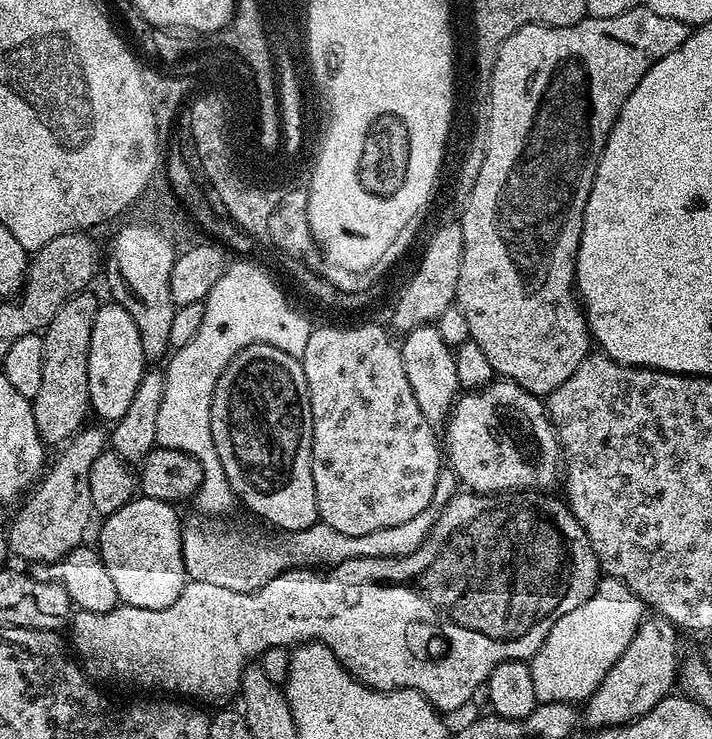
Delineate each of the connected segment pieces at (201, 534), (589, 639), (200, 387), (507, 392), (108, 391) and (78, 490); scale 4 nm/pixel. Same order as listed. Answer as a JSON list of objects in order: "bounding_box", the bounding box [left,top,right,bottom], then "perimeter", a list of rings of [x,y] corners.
[{"bounding_box":[182,507,437,592],"perimeter":[[[429,507],[422,510],[422,514],[414,514],[410,522],[386,526],[382,530],[370,530],[370,534],[357,536],[338,534],[338,530],[319,522],[306,530],[272,534],[276,536],[263,536],[260,532],[239,532],[236,528],[219,528],[216,522],[185,523],[182,528],[184,574],[188,580],[210,582],[210,586],[226,586],[226,590],[235,592],[253,592],[289,568],[324,570],[359,556],[382,558],[410,554],[428,537],[436,517],[437,513]]]},{"bounding_box":[530,575,646,704],"perimeter":[[[605,575],[582,606],[562,614],[546,634],[546,642],[532,656],[530,667],[534,694],[541,704],[572,704],[587,701],[602,678],[630,646],[634,634],[646,619],[646,605],[620,580]]]},{"bounding_box":[156,260,313,518],"perimeter":[[[240,260],[237,264],[229,263],[202,303],[204,313],[202,326],[198,326],[198,334],[194,334],[194,338],[190,338],[186,346],[175,349],[167,361],[168,368],[163,369],[166,378],[166,394],[162,394],[162,407],[158,410],[156,442],[159,447],[182,450],[186,454],[195,456],[196,461],[202,466],[202,486],[196,491],[194,505],[196,504],[198,511],[208,515],[205,517],[216,518],[219,512],[237,507],[238,504],[236,494],[232,491],[230,482],[222,470],[222,462],[214,446],[214,434],[210,430],[210,406],[218,378],[224,373],[226,366],[230,366],[232,359],[251,344],[269,344],[291,356],[303,357],[313,325],[308,324],[307,318],[302,313],[295,312],[288,305],[283,290],[258,265],[251,264],[248,260]]]},{"bounding_box":[442,378,562,494],"perimeter":[[[503,378],[493,379],[492,383],[487,384],[484,388],[478,388],[475,390],[468,390],[463,393],[453,404],[451,412],[446,417],[446,427],[443,429],[444,438],[442,434],[442,444],[446,449],[446,464],[456,471],[455,479],[461,480],[463,487],[469,492],[477,494],[504,494],[507,488],[516,488],[512,490],[552,490],[555,484],[562,476],[562,453],[560,450],[560,439],[556,437],[556,430],[553,425],[552,419],[548,416],[548,409],[545,401],[541,397],[534,395],[532,392],[528,392],[522,386],[518,386],[512,380],[505,380]]]},{"bounding_box":[88,303,145,422],"perimeter":[[[101,303],[98,314],[94,314],[94,330],[90,334],[88,403],[91,411],[107,422],[120,420],[129,409],[145,371],[142,334],[138,334],[134,318],[130,318],[130,313],[118,303]]]},{"bounding_box":[6,426,105,566],"perimeter":[[[91,426],[81,428],[63,445],[64,453],[53,464],[51,461],[35,490],[23,501],[25,504],[20,513],[6,529],[8,551],[13,557],[21,556],[27,562],[52,566],[63,560],[66,554],[70,554],[70,550],[85,543],[88,523],[94,519],[90,498],[90,466],[94,466],[94,458],[98,458],[98,454],[105,450],[105,429],[103,432],[102,429]]]}]

